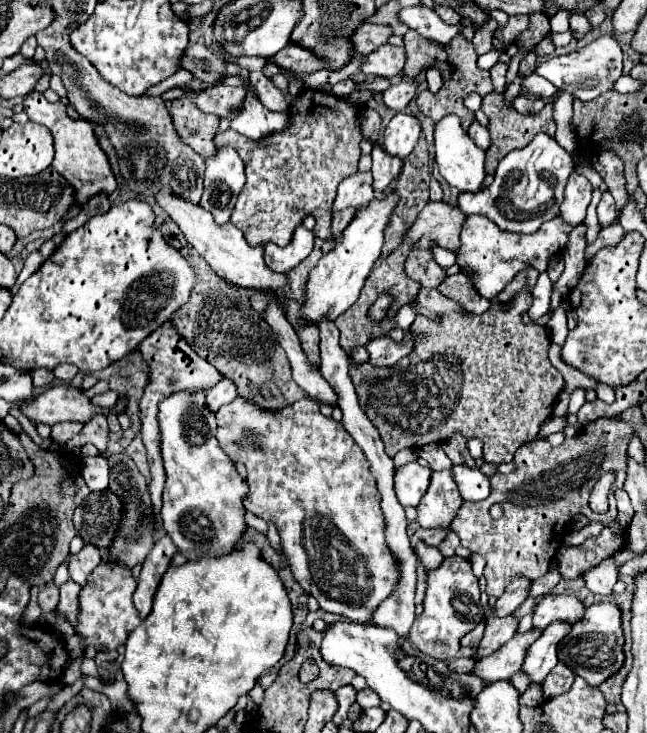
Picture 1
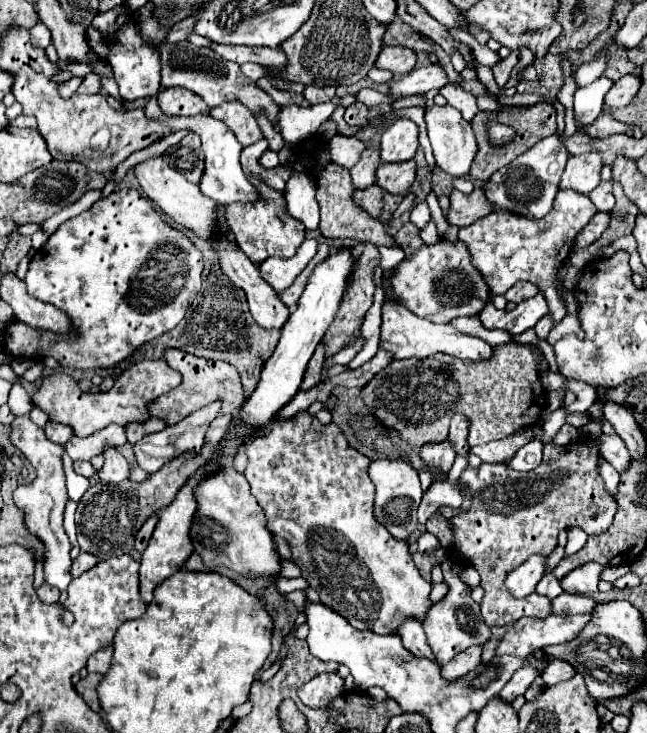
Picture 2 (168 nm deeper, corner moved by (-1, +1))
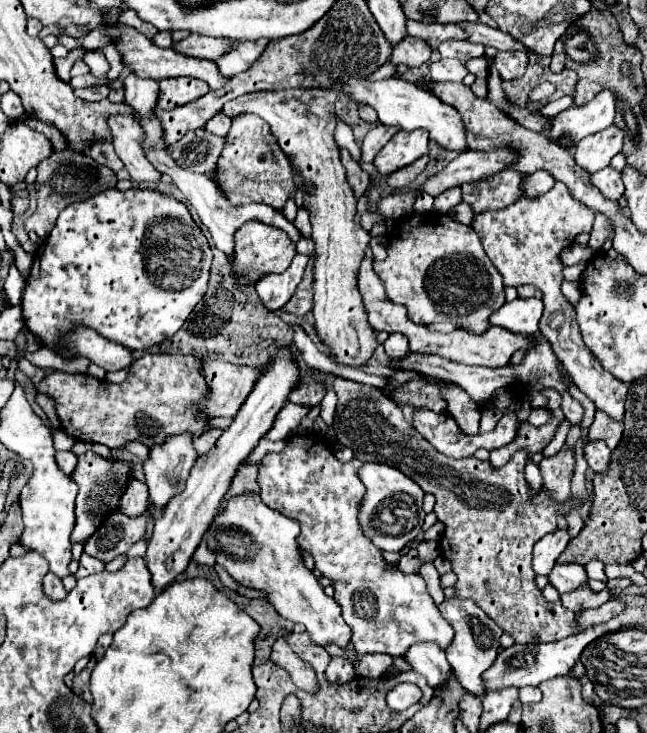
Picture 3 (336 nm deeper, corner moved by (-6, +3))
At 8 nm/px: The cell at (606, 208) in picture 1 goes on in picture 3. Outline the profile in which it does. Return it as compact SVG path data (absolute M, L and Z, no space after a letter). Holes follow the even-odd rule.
M606 167L594 175L590 175L590 181L594 187L598 187L602 191L602 195L610 201L618 201L624 195L624 183L618 171L614 171L612 167Z

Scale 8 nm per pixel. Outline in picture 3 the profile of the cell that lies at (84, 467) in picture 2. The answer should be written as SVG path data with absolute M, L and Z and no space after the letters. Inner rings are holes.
M58 451L58 465L62 465L64 471L74 471L76 461L78 461L78 455L74 455L72 451Z

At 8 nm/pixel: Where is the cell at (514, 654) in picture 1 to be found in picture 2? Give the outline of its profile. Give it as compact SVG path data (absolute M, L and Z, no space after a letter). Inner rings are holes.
M591 613L585 615L549 615L547 619L535 619L535 617L521 617L521 621L515 621L507 633L503 635L503 641L497 647L497 655L517 655L525 657L525 653L533 653L545 645L559 645L565 641L573 641L577 633L589 623Z

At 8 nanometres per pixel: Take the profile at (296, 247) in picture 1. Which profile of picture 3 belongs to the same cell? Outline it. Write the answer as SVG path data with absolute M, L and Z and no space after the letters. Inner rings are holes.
M296 253L292 265L284 273L266 273L260 277L260 281L256 283L256 291L270 311L282 309L282 305L294 295L310 257L312 255Z

